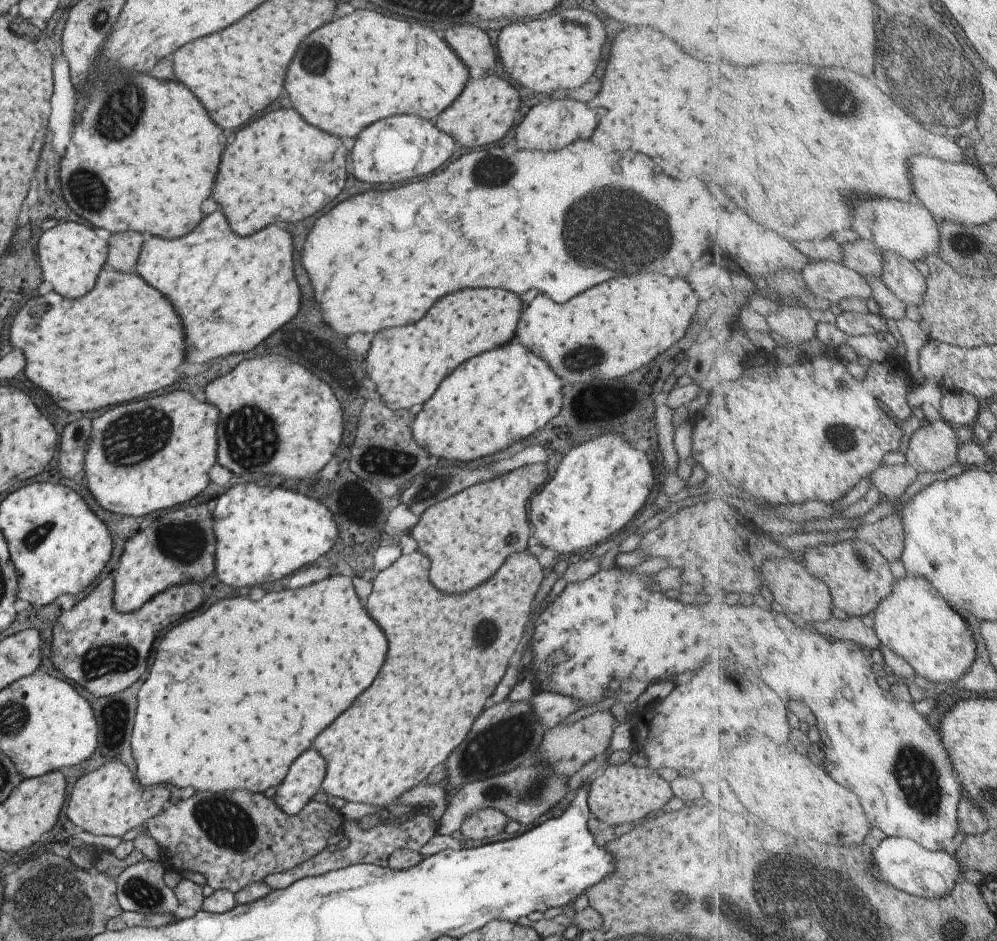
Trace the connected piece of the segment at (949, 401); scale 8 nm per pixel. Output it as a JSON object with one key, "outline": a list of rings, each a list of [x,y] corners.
{"outline":[[[945,390],[940,398],[939,414],[954,428],[966,427],[978,420],[981,404],[966,390]]]}

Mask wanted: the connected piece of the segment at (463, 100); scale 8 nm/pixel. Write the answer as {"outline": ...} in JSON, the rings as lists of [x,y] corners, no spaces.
{"outline":[[[484,74],[476,80],[467,79],[457,100],[453,100],[453,104],[449,104],[445,112],[438,114],[433,124],[435,128],[453,137],[454,142],[459,142],[465,148],[487,146],[499,142],[507,134],[513,122],[511,116],[515,114],[517,106],[519,106],[517,92],[503,78]]]}

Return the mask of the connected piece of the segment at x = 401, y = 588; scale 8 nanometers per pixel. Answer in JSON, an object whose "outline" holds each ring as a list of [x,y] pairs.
{"outline":[[[417,550],[399,555],[380,571],[367,571],[372,587],[365,600],[365,608],[387,638],[387,656],[371,686],[313,740],[313,748],[321,754],[327,766],[320,784],[320,789],[327,796],[388,806],[402,792],[424,780],[447,758],[465,738],[475,716],[481,712],[483,702],[491,696],[499,676],[503,676],[507,660],[523,636],[531,600],[536,598],[539,583],[546,574],[533,556],[517,552],[509,556],[501,568],[497,568],[497,574],[485,580],[485,584],[463,592],[457,598],[435,590],[427,580],[427,572],[429,560]]]}

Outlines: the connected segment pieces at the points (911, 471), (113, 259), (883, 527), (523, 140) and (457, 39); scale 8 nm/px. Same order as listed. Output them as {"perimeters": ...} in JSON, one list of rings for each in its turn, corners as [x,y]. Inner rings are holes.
{"perimeters":[[[[908,463],[900,465],[883,465],[879,470],[867,476],[873,486],[877,486],[889,500],[894,503],[899,501],[903,492],[919,478],[919,473]]],[[[137,232],[111,233],[106,240],[108,251],[105,266],[123,273],[131,273],[137,260],[141,242],[141,234]]],[[[901,509],[901,516],[899,516],[897,512],[893,512],[893,516],[897,516],[897,518],[885,518],[885,520],[881,520],[881,522],[867,524],[867,526],[863,526],[863,528],[857,528],[854,530],[857,539],[863,539],[869,542],[869,544],[873,544],[873,547],[877,548],[877,551],[881,552],[881,556],[885,556],[885,560],[889,560],[889,562],[900,560],[905,541],[902,511],[903,509]]],[[[567,99],[547,100],[547,102],[541,102],[529,108],[529,112],[515,126],[515,132],[513,132],[515,148],[549,151],[560,149],[574,141],[575,138],[589,138],[595,124],[597,124],[597,112],[587,108],[585,104]]],[[[453,26],[445,30],[443,40],[467,68],[481,68],[486,71],[493,66],[497,58],[489,38],[479,28]]]]}

